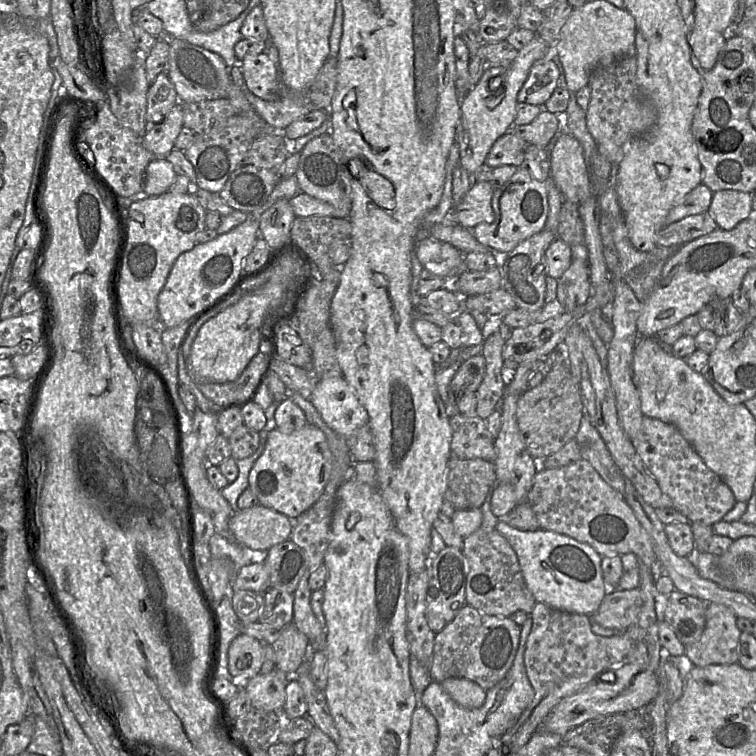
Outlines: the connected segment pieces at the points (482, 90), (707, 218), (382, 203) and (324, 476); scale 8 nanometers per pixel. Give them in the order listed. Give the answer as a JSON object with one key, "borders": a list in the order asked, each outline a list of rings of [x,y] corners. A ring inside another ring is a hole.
{"borders":[[[[535,36],[528,45],[518,51],[517,57],[509,66],[487,65],[479,81],[461,98],[461,125],[457,137],[457,144],[459,145],[458,164],[471,177],[484,164],[494,142],[514,125],[518,104],[517,95],[534,62],[550,56],[552,46]],[[494,77],[502,79],[502,86],[498,93],[492,93],[488,88],[489,80]]],[[[706,211],[687,216],[681,220],[665,225],[656,236],[657,246],[683,246],[718,228],[716,222]]],[[[352,159],[349,162],[349,175],[360,174],[361,182],[373,202],[380,208],[392,210],[395,207],[392,184],[383,176],[368,168],[363,159]]],[[[307,423],[290,434],[275,428],[267,434],[263,453],[250,470],[249,488],[257,496],[260,505],[293,520],[320,498],[330,479],[332,468],[332,451],[320,428]]]]}

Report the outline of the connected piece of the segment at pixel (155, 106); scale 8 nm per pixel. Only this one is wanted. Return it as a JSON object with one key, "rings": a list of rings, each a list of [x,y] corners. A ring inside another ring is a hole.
{"rings":[[[167,72],[159,73],[147,92],[147,123],[160,123],[177,102],[179,102],[178,95]]]}

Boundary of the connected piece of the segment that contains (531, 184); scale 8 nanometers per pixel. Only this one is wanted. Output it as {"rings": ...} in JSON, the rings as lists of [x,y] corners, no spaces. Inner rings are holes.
{"rings":[[[548,158],[525,161],[513,176],[495,189],[492,196],[494,221],[481,223],[471,229],[473,236],[497,256],[502,257],[512,251],[527,238],[539,233],[545,227],[548,215],[548,177],[550,167]]]}

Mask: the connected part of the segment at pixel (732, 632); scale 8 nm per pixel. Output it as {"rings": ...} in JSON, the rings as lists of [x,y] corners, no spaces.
{"rings":[[[708,603],[706,624],[701,637],[686,646],[686,655],[695,666],[738,663],[738,644],[741,634],[736,615],[727,606]]]}

